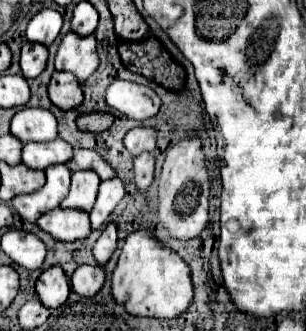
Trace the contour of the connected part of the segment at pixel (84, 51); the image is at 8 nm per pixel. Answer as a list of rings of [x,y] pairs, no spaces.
[[[68,32],[58,48],[56,54],[56,70],[70,72],[76,76],[78,84],[84,84],[88,76],[98,68],[98,54],[96,54],[96,38],[94,36],[76,36]]]

